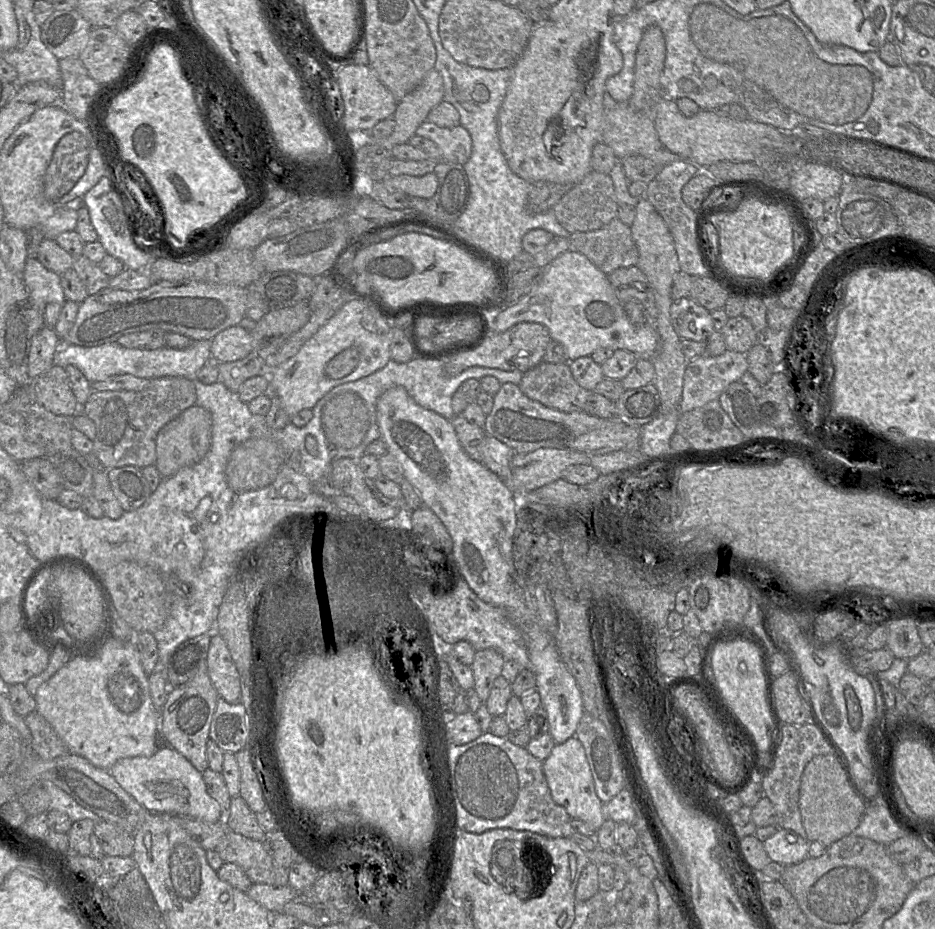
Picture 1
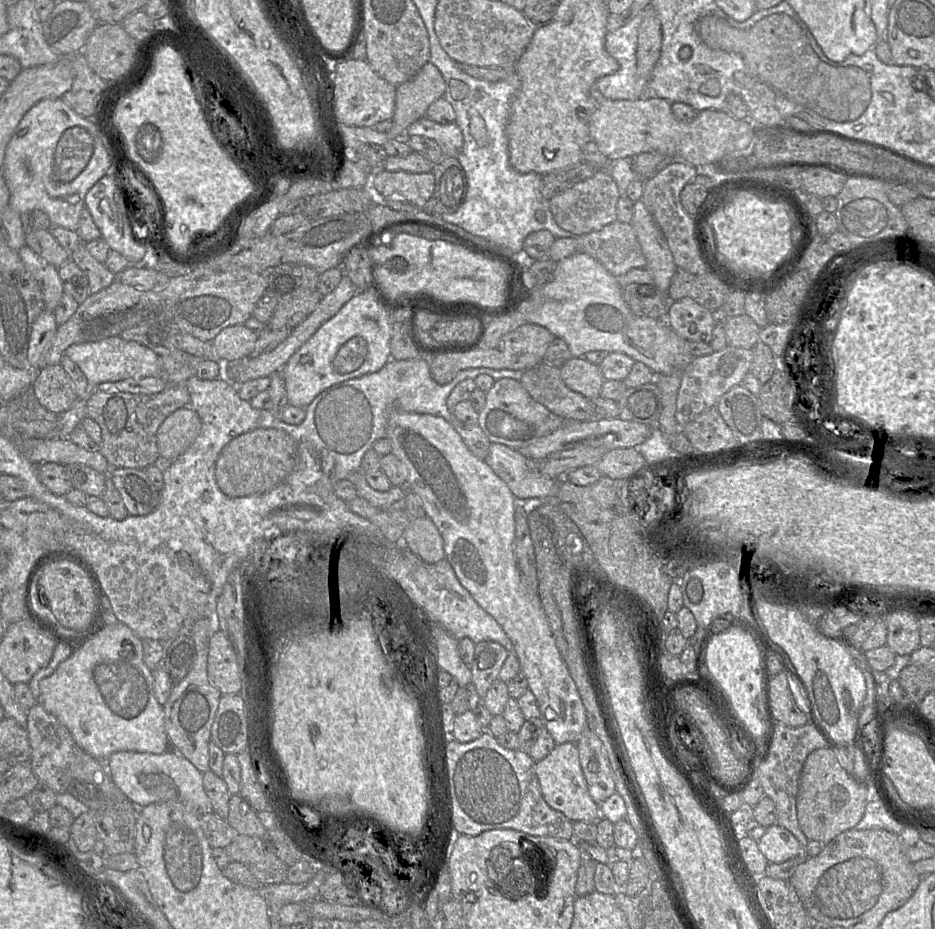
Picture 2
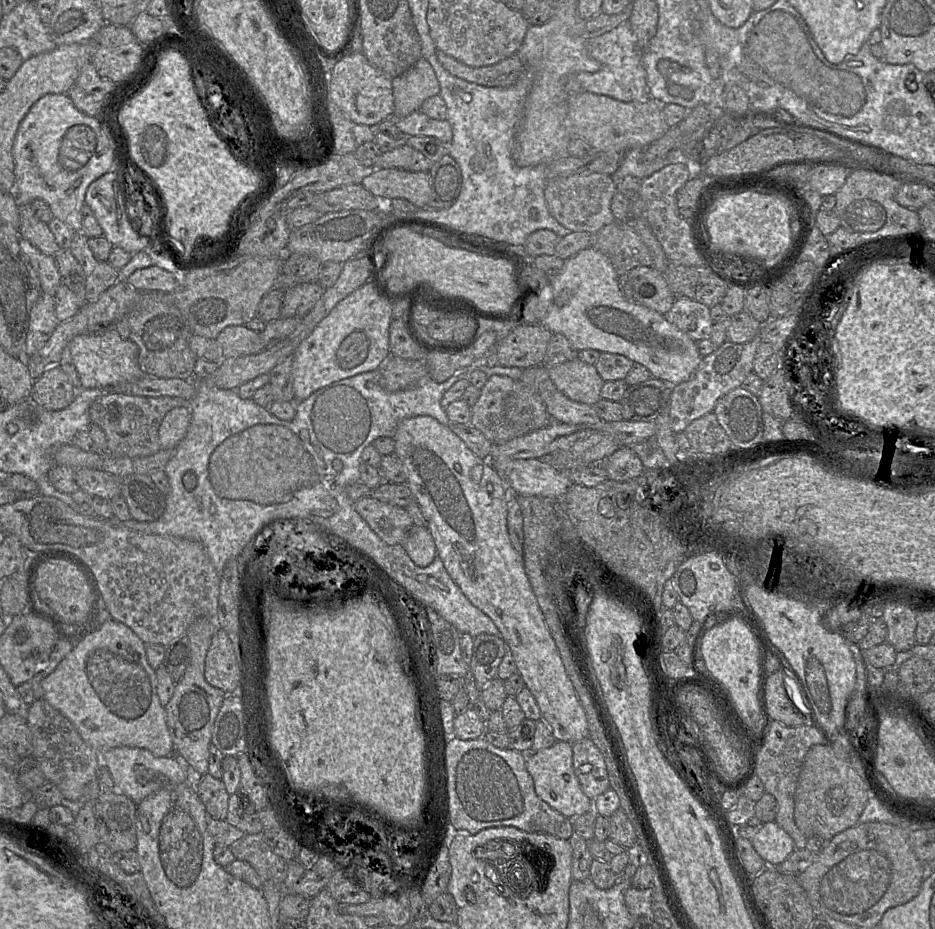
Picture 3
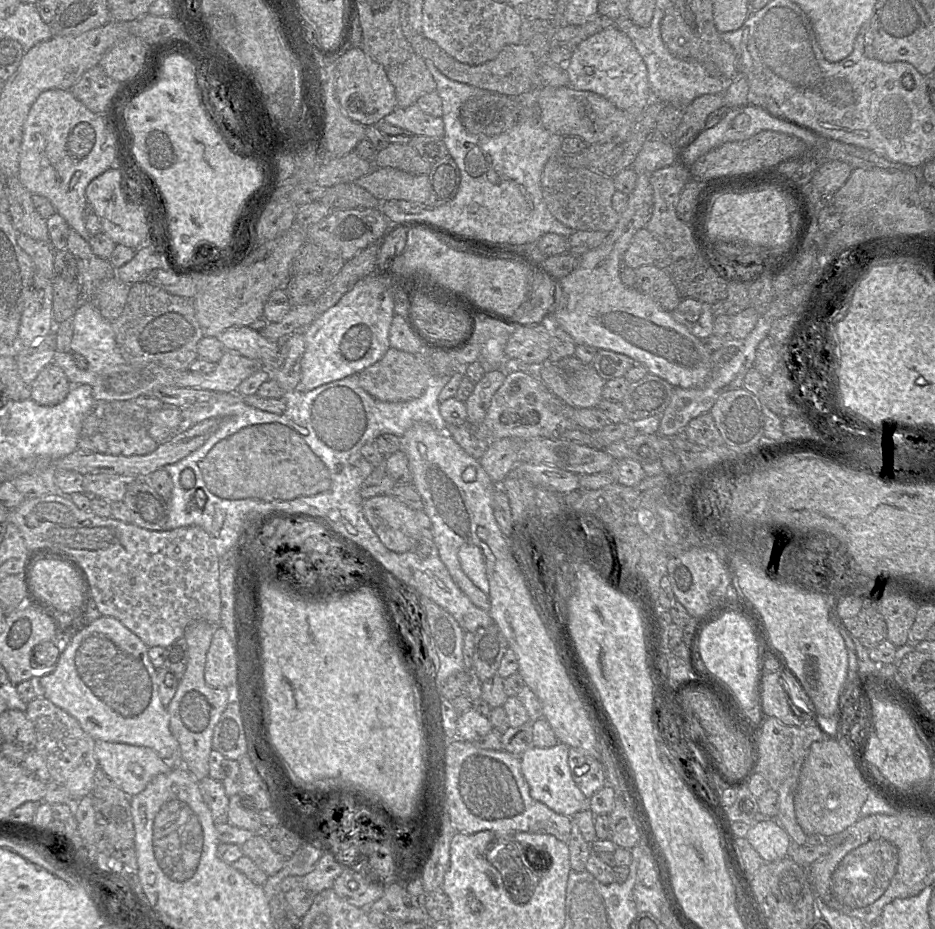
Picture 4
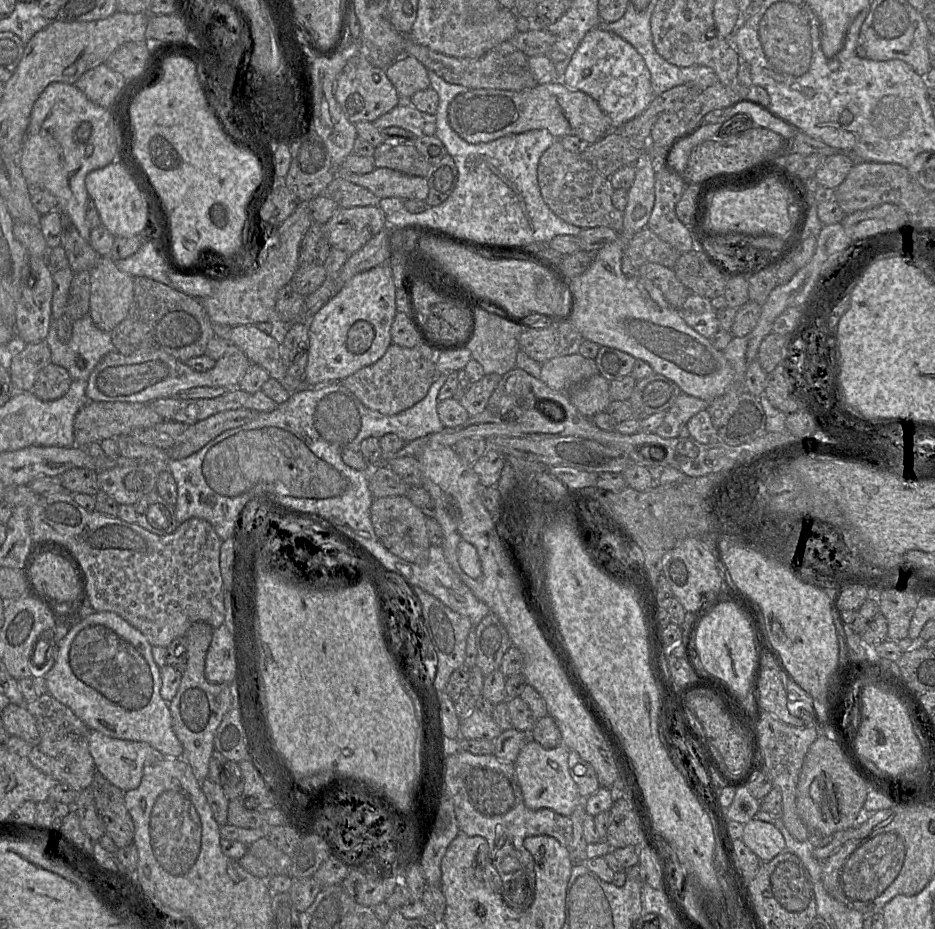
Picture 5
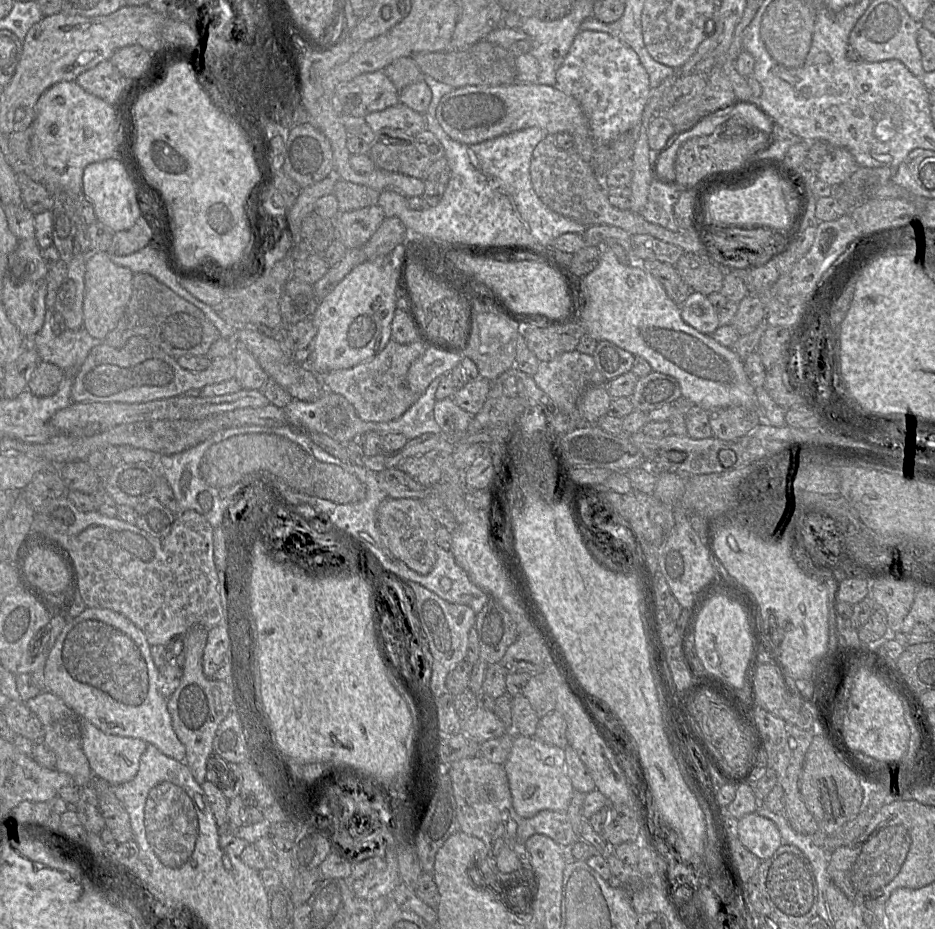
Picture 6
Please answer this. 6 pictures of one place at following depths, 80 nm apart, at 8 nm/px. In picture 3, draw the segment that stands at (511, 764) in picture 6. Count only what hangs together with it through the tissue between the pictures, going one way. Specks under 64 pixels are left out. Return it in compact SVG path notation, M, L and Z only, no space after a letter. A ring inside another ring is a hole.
M556 741L548 748L523 754L526 754L526 769L533 780L534 790L542 801L567 818L593 811L593 800L584 794L574 773L571 743Z

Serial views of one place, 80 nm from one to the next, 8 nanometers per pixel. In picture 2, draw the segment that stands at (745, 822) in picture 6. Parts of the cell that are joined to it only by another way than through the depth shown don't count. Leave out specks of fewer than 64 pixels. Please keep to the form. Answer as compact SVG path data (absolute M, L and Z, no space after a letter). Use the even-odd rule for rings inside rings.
M777 824L767 827L757 844L768 863L782 863L803 854L796 837Z

